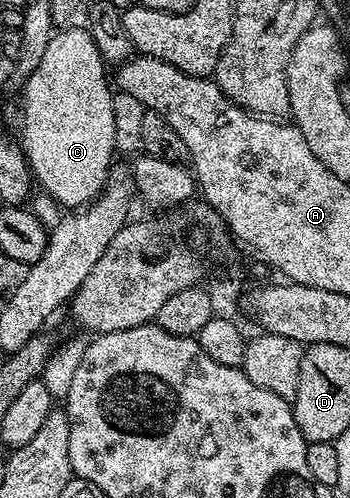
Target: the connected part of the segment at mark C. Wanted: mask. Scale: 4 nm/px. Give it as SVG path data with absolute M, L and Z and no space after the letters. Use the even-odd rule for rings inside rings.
M63 28L51 35L49 44L45 48L45 56L41 56L41 64L37 64L37 68L33 72L33 76L29 76L26 82L22 83L23 90L23 138L21 137L21 145L27 162L31 165L31 172L36 183L39 182L44 191L49 193L59 202L63 208L80 208L92 203L103 191L106 184L106 178L109 176L113 159L116 157L115 149L115 128L113 126L113 86L109 81L109 74L106 74L105 63L103 57L99 54L99 49L91 34L85 28L79 30L71 30L75 28Z

